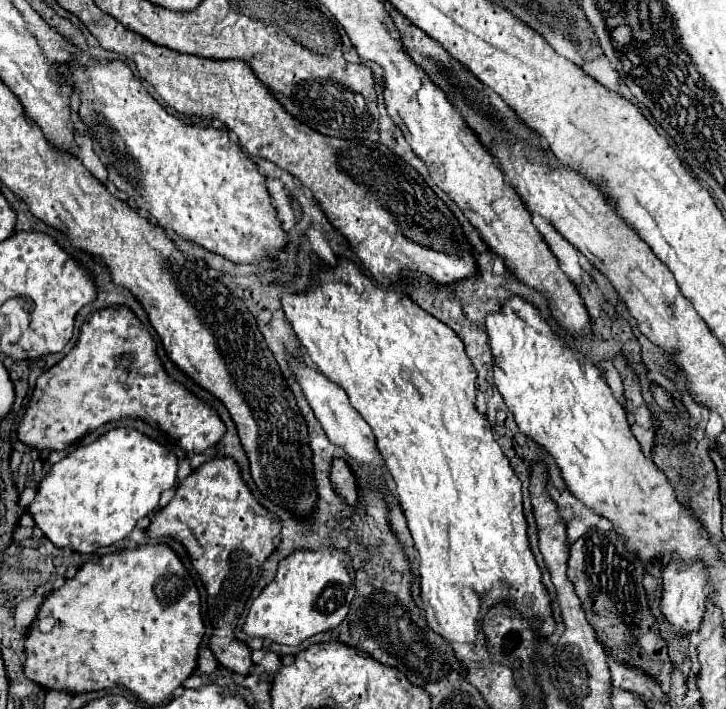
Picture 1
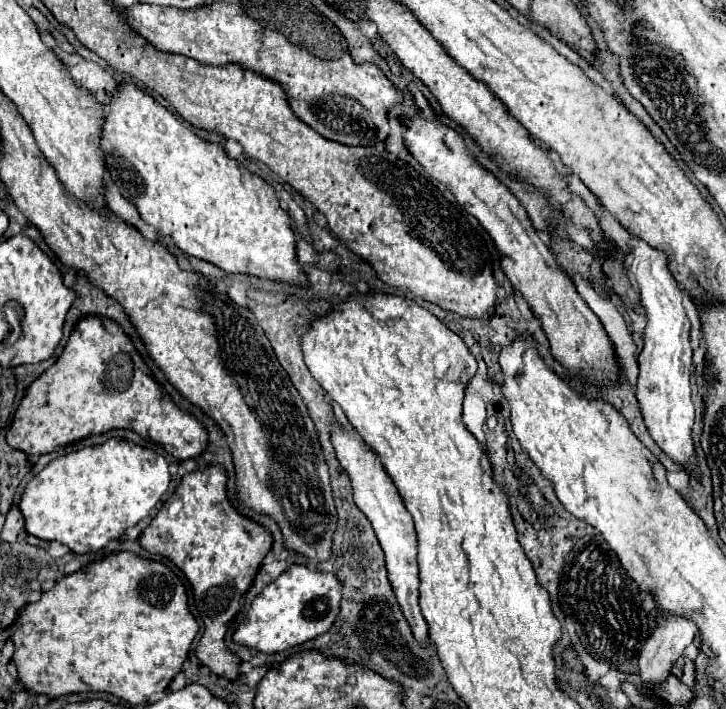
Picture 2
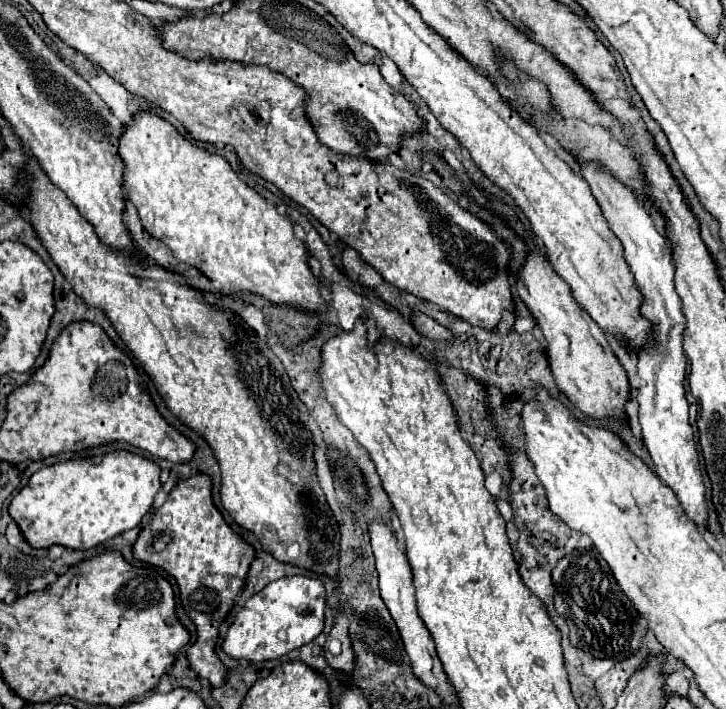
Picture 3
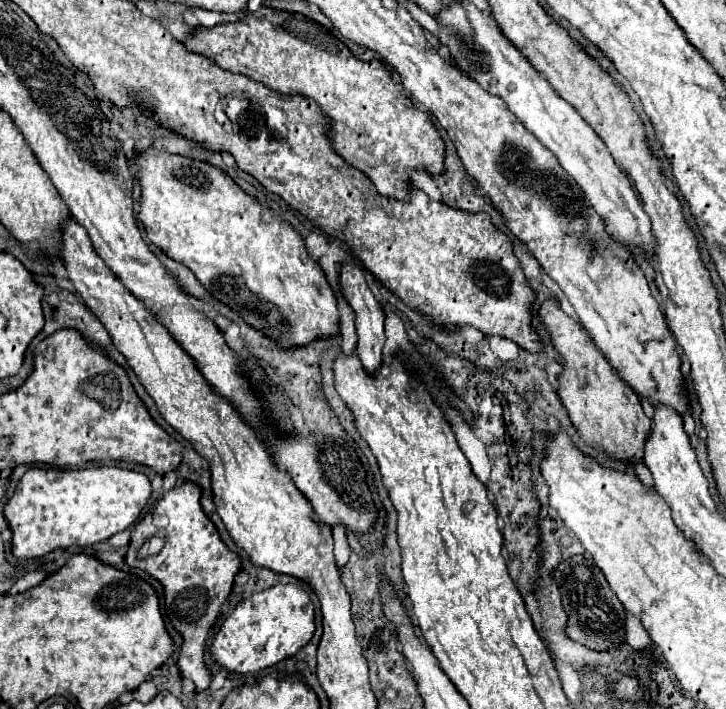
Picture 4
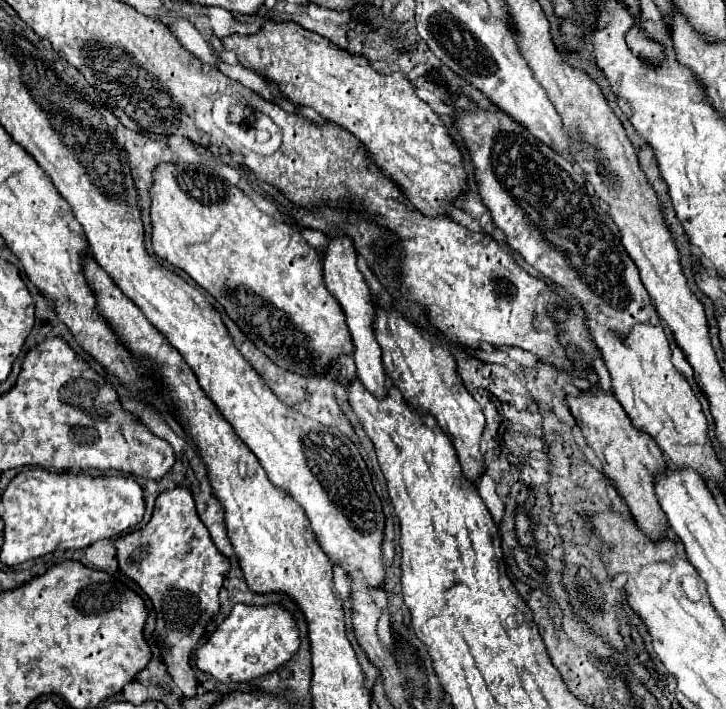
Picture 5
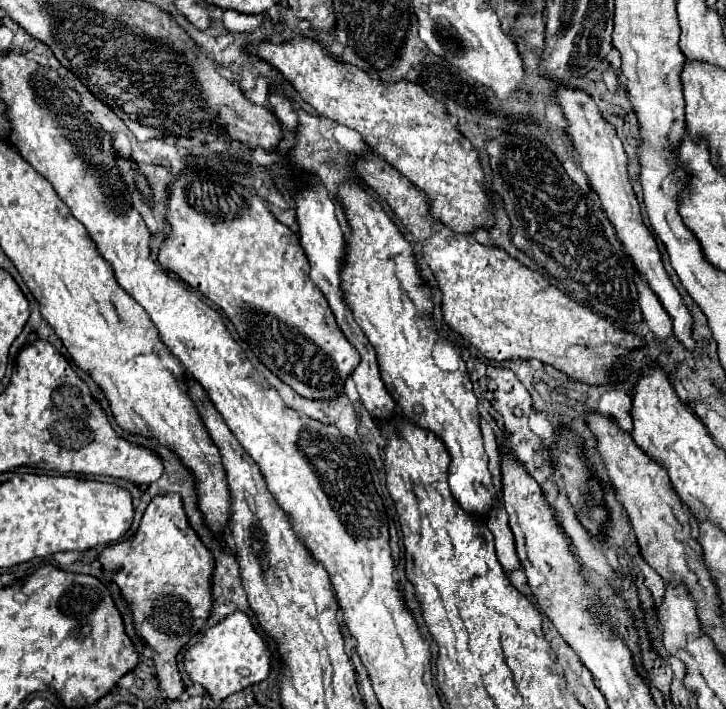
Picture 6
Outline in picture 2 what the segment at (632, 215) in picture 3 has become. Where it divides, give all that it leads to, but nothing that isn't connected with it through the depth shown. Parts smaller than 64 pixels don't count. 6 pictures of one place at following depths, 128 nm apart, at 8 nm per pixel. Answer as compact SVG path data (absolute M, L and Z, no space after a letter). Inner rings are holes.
M634 238L628 242L630 248L630 272L638 284L642 304L648 312L648 324L644 328L644 350L640 354L640 376L636 386L636 396L642 408L644 422L650 430L650 436L658 442L658 446L678 464L686 466L690 462L690 468L694 470L694 444L692 444L692 424L694 424L694 404L690 400L690 368L692 368L692 346L690 346L690 320L682 308L682 290L678 288L676 280L672 278L668 266L666 266L666 254L650 248L642 240Z

